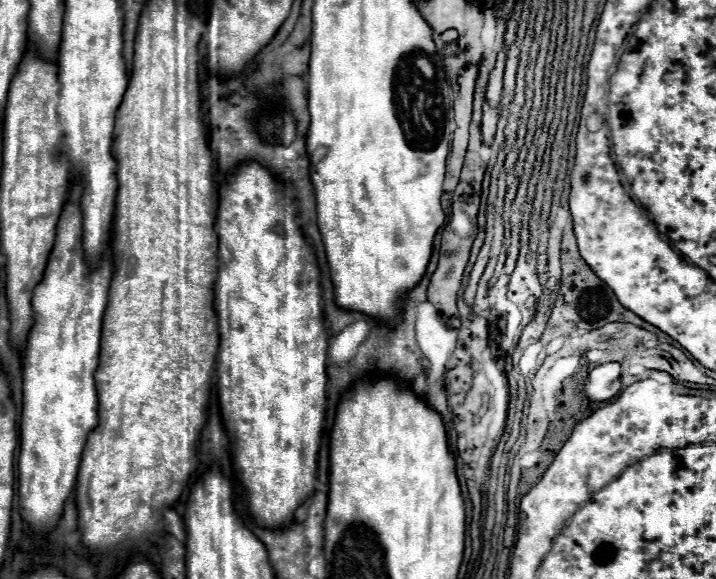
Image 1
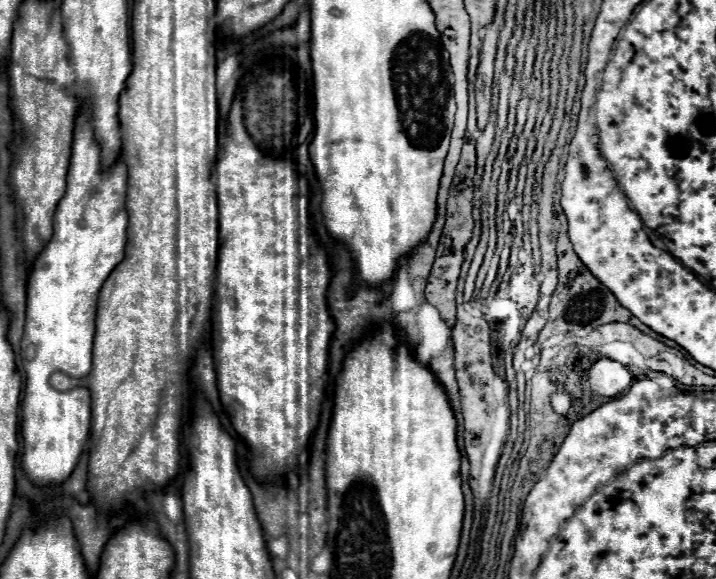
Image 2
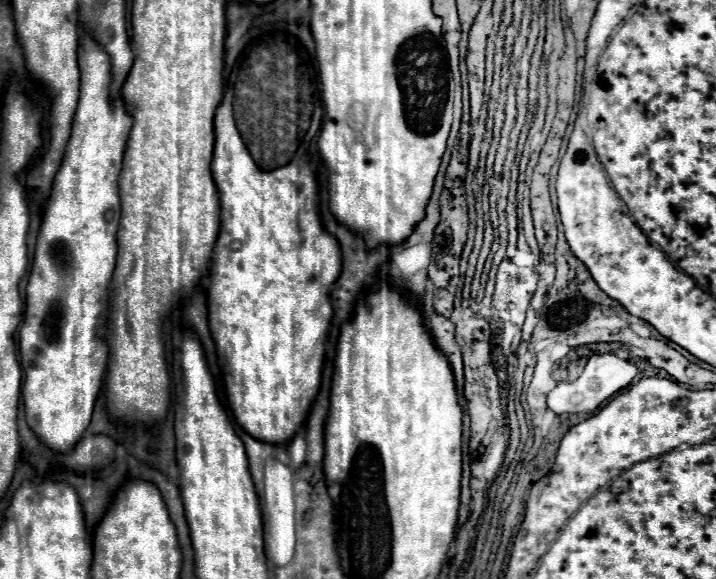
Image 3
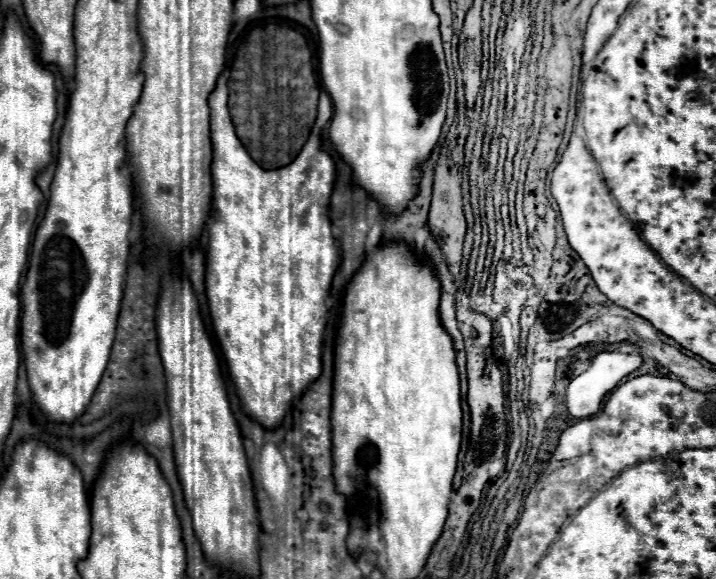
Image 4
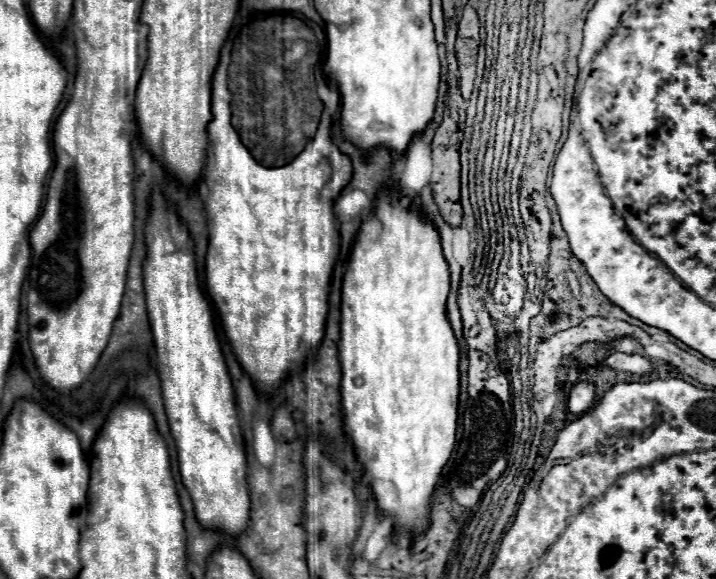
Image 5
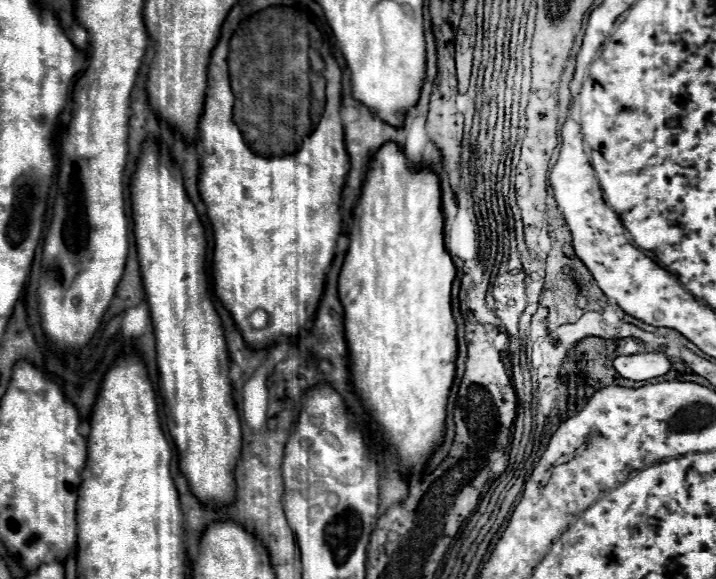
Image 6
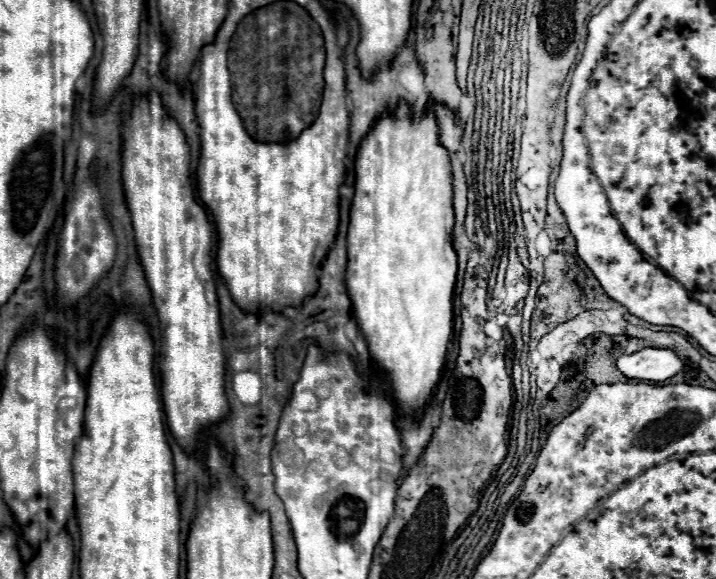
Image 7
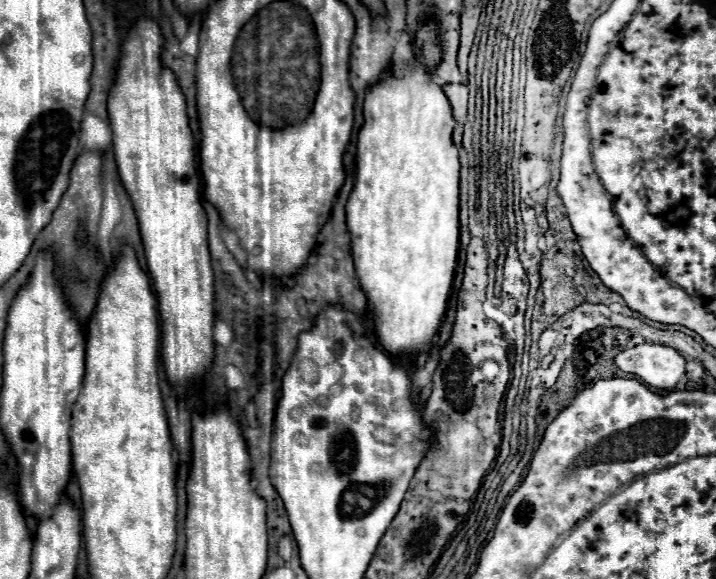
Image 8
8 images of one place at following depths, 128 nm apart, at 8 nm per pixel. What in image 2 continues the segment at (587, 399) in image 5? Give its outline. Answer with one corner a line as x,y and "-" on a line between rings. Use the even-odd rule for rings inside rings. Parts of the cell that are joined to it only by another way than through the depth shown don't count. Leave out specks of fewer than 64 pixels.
600,358
598,362
592,364
592,368
588,372
588,380
590,380
590,388
594,394
616,396
630,384
632,376
630,376
628,368
622,366
620,362
-
556,392
552,396
552,408
558,412
558,414
566,414
568,408
570,408
570,396
568,394
562,394
562,392

